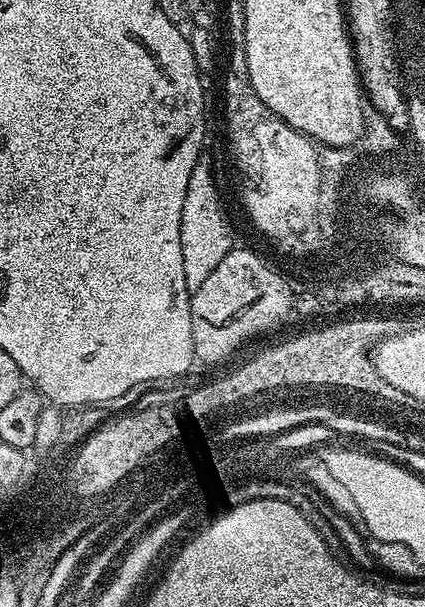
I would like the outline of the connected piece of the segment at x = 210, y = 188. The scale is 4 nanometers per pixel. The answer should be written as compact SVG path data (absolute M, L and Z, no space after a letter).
M207 162L196 167L189 177L189 189L185 193L185 209L181 209L181 257L185 265L185 281L190 292L196 291L221 265L221 257L228 255L236 246L237 240L231 236L231 223L227 211L219 200L219 187L216 176L207 171Z

